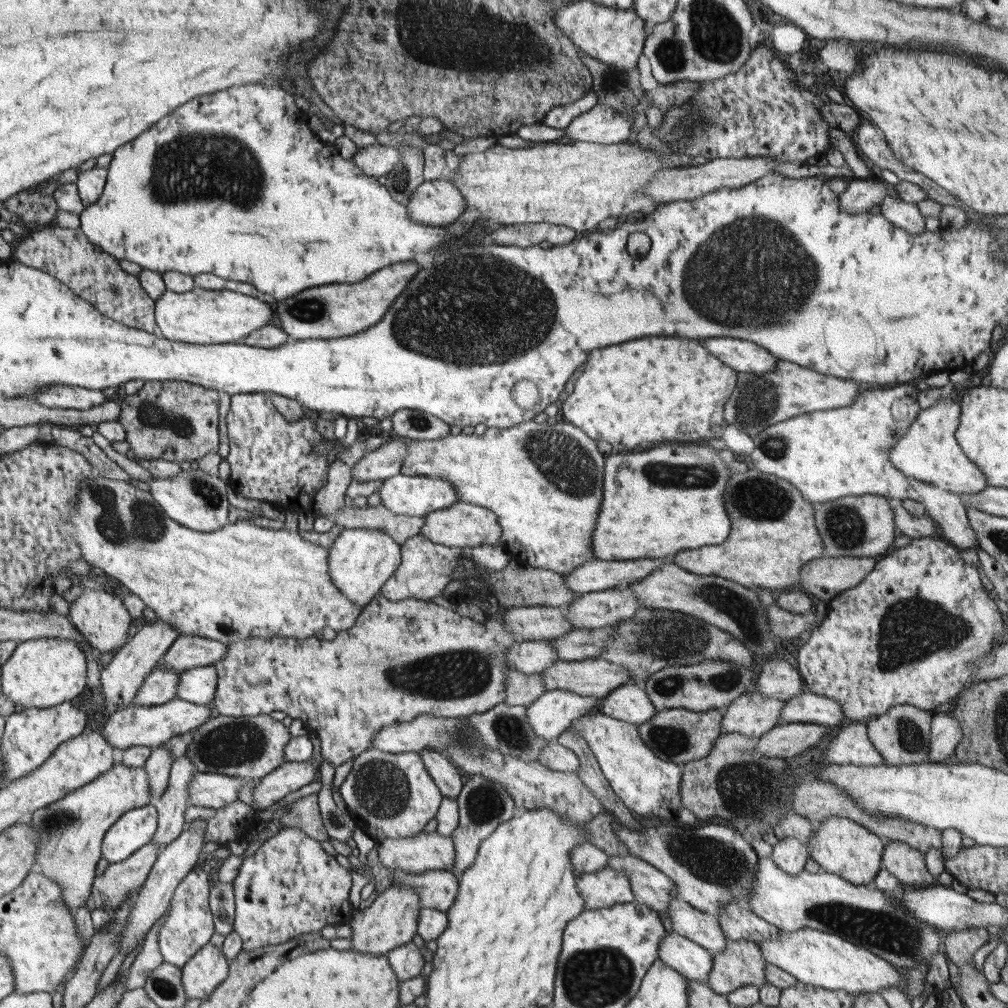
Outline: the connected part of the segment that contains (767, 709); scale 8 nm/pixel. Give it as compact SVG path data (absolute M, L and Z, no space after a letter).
M745 692L731 706L723 708L721 734L739 734L759 740L765 732L781 724L781 710L785 700L767 698L757 692Z

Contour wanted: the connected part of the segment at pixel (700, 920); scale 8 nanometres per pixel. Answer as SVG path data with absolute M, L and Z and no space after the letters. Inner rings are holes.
M675 898L667 910L667 918L671 922L673 934L699 944L703 950L713 954L725 950L727 938L723 936L723 928L715 916L707 916L685 900Z

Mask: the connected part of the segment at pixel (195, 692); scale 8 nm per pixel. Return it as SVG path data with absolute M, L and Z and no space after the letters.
M197 666L181 672L181 682L177 686L177 698L211 706L219 686L219 672L213 666Z

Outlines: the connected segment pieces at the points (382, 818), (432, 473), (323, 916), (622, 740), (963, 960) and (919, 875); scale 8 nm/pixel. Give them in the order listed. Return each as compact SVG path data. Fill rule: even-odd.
M367 750L353 760L351 772L339 786L345 808L357 828L377 840L407 838L423 832L423 826L437 816L443 796L433 778L415 752L389 754L381 750Z
M523 422L505 430L487 428L481 436L447 434L439 440L403 440L403 444L407 444L407 452L399 474L409 478L441 478L455 488L459 502L481 506L497 514L499 542L509 558L525 566L537 570L553 570L557 574L571 574L587 560L595 560L591 532L595 530L599 516L605 454L599 454L595 442L587 438L577 426L567 422L553 426L547 422Z
M283 828L279 830L277 834L269 836L263 846L253 854L253 856L247 856L243 858L241 862L241 870L237 874L237 878L233 880L233 894L235 894L235 920L233 920L233 932L241 938L241 952L249 952L249 950L259 950L263 946L283 946L283 942L289 942L289 940L295 940L299 938L299 934L317 934L323 926L339 926L339 924L347 924L353 920L351 912L347 912L351 906L347 902L347 894L349 894L349 888L351 888L351 876L347 874L345 868L341 868L333 856L329 856L321 846L319 846L319 840L315 838L309 838L301 828Z
M589 712L583 718L575 720L567 730L575 730L587 742L587 748L597 758L603 776L609 780L615 796L633 812L641 816L655 816L663 820L677 818L677 810L681 804L681 774L683 768L673 762L663 762L657 758L649 746L645 746L639 738L639 728L629 722L621 722L617 718L609 718L601 712Z
M959 930L959 932L947 932L943 940L943 950L951 964L957 968L963 968L969 964L975 956L983 954L983 946L987 940L987 930Z
M885 842L885 850L881 856L881 870L889 870L891 874L895 874L895 878L901 882L903 886L911 886L911 888L925 888L935 884L935 876L927 870L925 866L925 856L903 844L903 842Z

